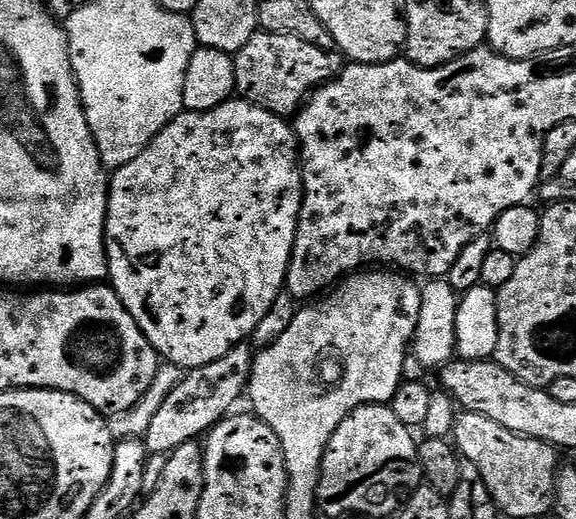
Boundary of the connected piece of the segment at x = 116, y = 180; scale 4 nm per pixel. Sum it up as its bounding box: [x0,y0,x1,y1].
[107,99,303,371]

